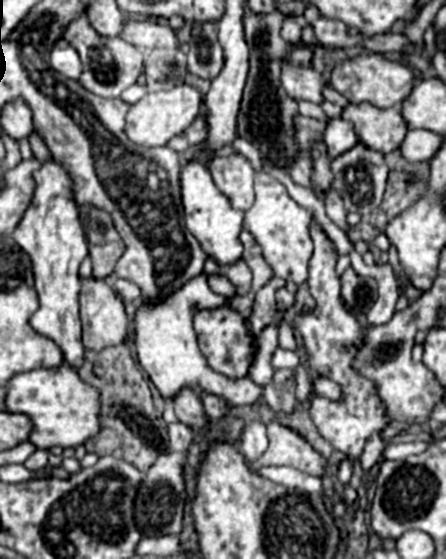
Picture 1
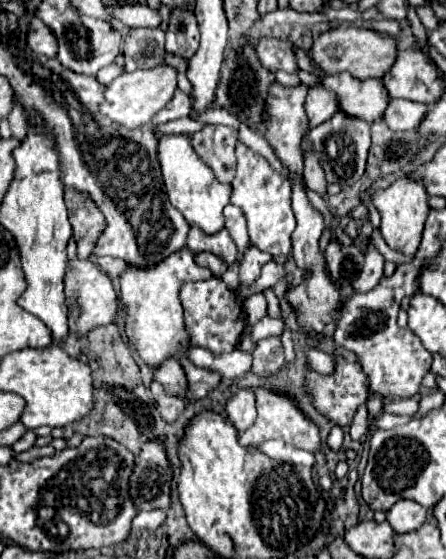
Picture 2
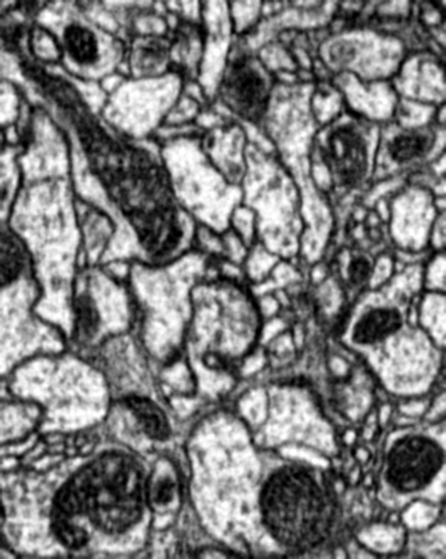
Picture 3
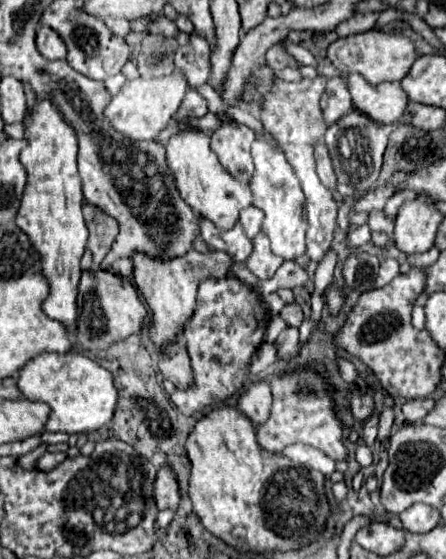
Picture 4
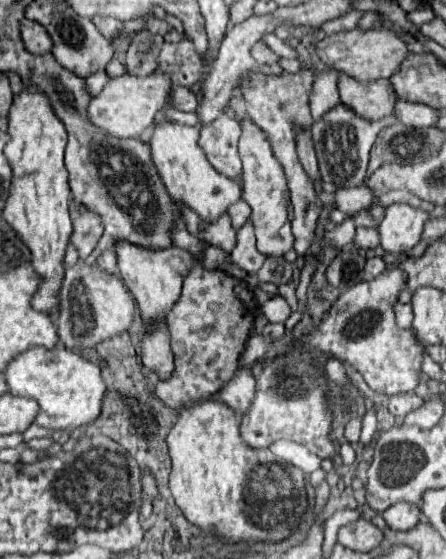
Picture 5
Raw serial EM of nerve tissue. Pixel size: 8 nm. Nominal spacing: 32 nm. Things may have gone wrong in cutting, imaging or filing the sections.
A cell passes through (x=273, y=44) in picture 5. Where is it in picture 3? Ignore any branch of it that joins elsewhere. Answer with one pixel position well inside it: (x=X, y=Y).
(x=304, y=60)

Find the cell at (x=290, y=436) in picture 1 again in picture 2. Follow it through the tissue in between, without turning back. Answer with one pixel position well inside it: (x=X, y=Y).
(x=277, y=417)

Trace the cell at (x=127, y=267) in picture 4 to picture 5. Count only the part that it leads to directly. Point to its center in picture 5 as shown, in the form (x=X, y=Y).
(x=108, y=261)

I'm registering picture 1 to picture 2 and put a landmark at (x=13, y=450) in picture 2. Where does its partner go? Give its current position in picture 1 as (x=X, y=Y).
(x=24, y=470)

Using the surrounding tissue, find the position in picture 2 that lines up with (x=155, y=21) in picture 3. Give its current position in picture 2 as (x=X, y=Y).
(x=150, y=16)

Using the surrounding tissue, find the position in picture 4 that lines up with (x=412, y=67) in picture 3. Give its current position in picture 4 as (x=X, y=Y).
(x=419, y=69)

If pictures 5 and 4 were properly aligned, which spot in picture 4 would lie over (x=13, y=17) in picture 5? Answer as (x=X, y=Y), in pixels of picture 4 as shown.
(x=26, y=23)

